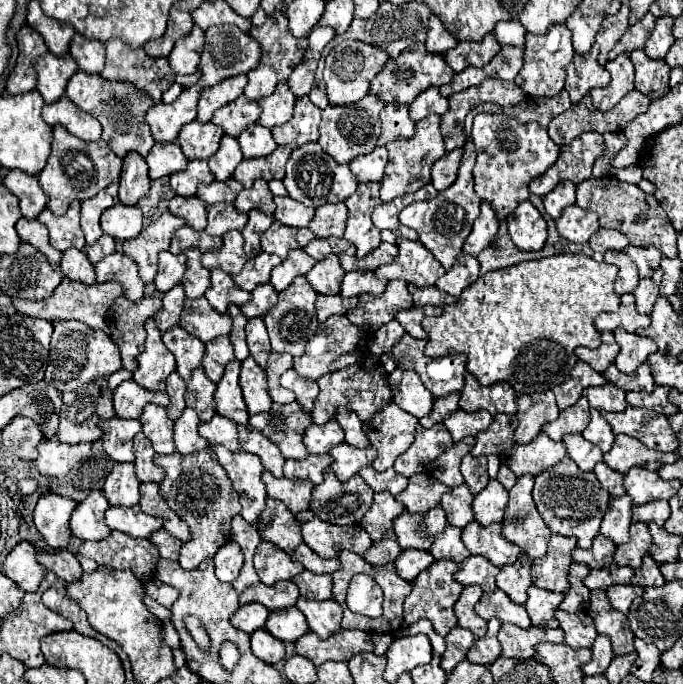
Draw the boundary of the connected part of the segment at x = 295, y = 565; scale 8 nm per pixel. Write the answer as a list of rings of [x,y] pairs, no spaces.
[[[270,542],[258,544],[258,550],[254,552],[254,568],[266,586],[272,586],[278,580],[290,580],[304,570],[300,562],[294,562],[284,550]]]

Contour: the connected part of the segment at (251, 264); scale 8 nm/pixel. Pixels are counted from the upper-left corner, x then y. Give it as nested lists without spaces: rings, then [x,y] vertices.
[[[260,252],[258,256],[250,258],[244,268],[234,276],[234,282],[242,288],[242,290],[248,290],[252,292],[258,284],[266,284],[270,282],[270,270],[274,266],[278,266],[282,260],[274,254],[266,254],[266,252]]]

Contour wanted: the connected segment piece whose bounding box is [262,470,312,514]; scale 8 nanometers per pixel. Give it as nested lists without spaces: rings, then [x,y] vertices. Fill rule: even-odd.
[[[262,472],[262,482],[266,484],[268,496],[284,502],[292,514],[308,510],[310,506],[310,492],[312,482],[306,480],[288,480],[288,478],[274,478],[270,472]]]

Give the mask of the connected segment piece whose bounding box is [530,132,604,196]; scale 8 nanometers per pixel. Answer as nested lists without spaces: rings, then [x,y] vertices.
[[[586,132],[574,138],[570,144],[560,146],[558,160],[546,174],[542,174],[538,180],[530,182],[530,192],[536,196],[548,194],[558,182],[570,180],[574,184],[580,184],[582,180],[590,178],[592,164],[596,158],[600,158],[604,152],[604,138],[598,132]]]

